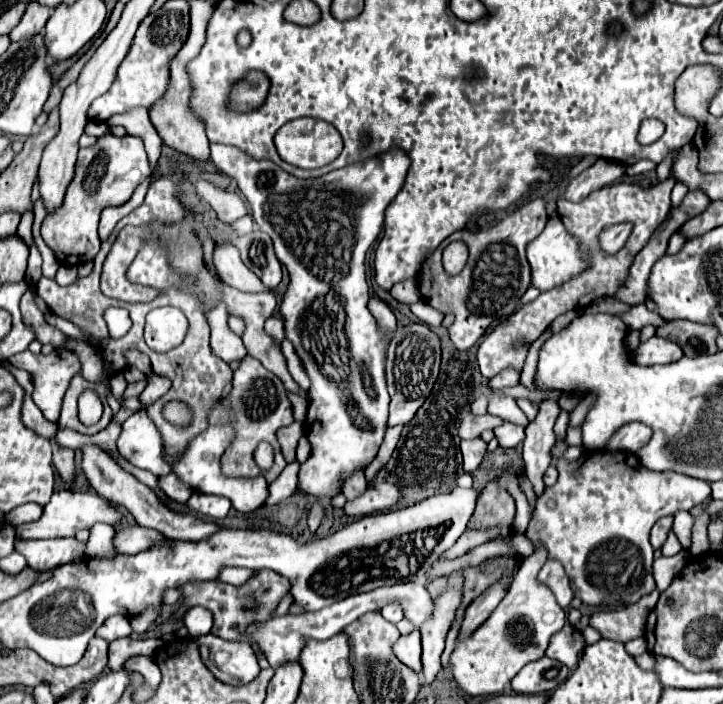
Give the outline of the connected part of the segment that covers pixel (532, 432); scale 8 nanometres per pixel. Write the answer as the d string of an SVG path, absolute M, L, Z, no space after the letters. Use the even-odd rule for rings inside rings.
M542 401L538 407L538 415L534 421L528 423L526 427L526 439L524 439L524 467L526 475L534 485L536 495L544 491L544 481L542 475L546 467L552 461L552 447L556 443L554 437L554 421L560 413L558 403L554 401Z

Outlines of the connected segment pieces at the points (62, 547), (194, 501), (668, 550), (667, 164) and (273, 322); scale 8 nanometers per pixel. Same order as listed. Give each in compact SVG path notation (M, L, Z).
M18 539L14 549L26 557L28 567L36 571L46 571L56 565L64 565L74 557L84 557L84 543L78 539L40 539L22 541Z
M192 493L192 497L188 499L188 507L190 511L196 511L204 517L210 519L222 519L228 515L232 503L226 497L218 497L218 495L204 495L204 493Z
M670 531L666 543L662 545L662 555L676 555L676 553L680 553L680 551L682 551L682 545L680 545L678 537L674 535L674 531Z
M676 151L671 152L665 160L663 160L660 164L656 167L656 173L659 178L659 181L664 181L670 176L671 167L673 163L673 158L676 154Z
M270 317L266 321L266 333L272 335L276 341L284 339L284 321L280 317Z

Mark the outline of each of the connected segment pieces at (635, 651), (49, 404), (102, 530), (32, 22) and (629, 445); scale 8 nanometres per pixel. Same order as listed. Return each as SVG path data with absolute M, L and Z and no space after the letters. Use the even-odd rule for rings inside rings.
M638 637L638 639L632 639L630 643L626 643L626 651L630 651L630 655L638 657L642 653L646 653L646 639L644 637Z
M58 347L54 349L50 355L32 355L30 351L22 351L18 355L12 357L12 365L18 367L18 369L26 369L30 375L32 375L32 383L34 383L34 391L32 393L32 399L40 411L44 413L44 417L48 421L58 421L60 417L60 407L62 407L62 397L68 389L68 383L70 379L80 373L80 361L74 353Z
M96 523L96 527L92 527L88 545L86 545L86 557L92 559L114 559L118 553L114 553L114 543L112 543L112 535L116 535L112 525L106 523Z
M36 1L28 3L28 9L22 17L22 21L18 23L18 27L12 29L12 33L8 35L10 41L22 41L22 37L34 37L36 33L42 33L48 17L50 17L50 9L38 5Z
M630 423L620 427L610 441L606 443L606 451L628 451L628 453L636 453L642 445L646 445L652 437L652 429L642 425L642 423Z

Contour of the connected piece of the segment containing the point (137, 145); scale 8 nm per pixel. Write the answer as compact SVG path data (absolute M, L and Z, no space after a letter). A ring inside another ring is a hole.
M106 133L92 147L80 149L78 161L76 161L76 173L74 173L74 179L70 181L70 185L66 189L66 197L64 197L62 205L54 213L46 215L46 219L42 221L42 229L40 229L42 239L54 251L56 259L60 263L64 263L64 265L76 265L80 261L92 261L94 255L100 249L100 237L98 237L100 211L104 207L124 205L132 197L136 187L152 174L151 171L150 161L148 161L148 155L144 151L144 143L142 143L140 137L132 137L132 135L116 137L112 133Z

